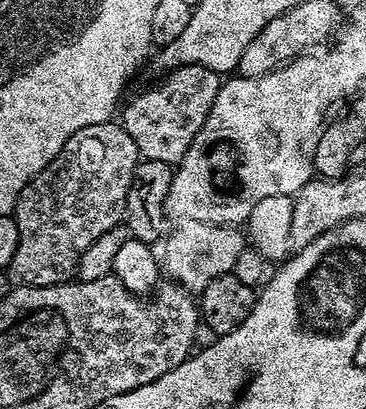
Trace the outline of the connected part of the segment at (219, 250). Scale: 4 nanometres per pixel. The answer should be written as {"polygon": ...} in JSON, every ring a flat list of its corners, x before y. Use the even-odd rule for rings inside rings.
{"polygon":[[184,220,169,229,160,248,160,264,171,281,182,285,191,294,201,293,216,278,233,273,236,258,244,251,244,236,237,227,209,224,199,220],[243,240,243,244,242,244],[166,244,166,245,165,245]]}

